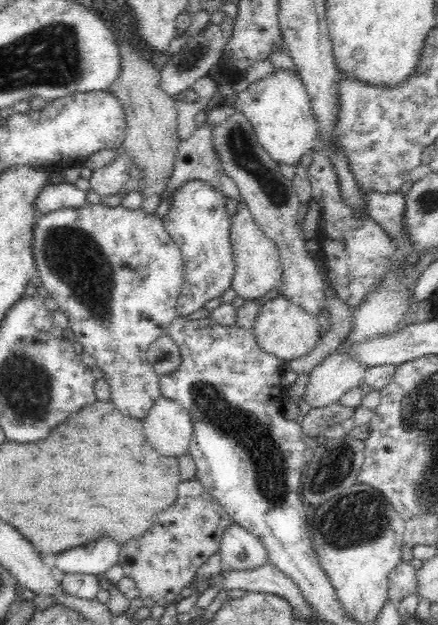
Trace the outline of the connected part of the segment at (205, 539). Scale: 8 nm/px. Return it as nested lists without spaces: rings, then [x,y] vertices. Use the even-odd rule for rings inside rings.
[[[196,478],[180,483],[176,503],[157,513],[154,525],[128,541],[118,555],[124,575],[136,583],[143,605],[152,608],[175,602],[184,587],[195,583],[196,571],[219,550],[230,523],[230,515]]]

